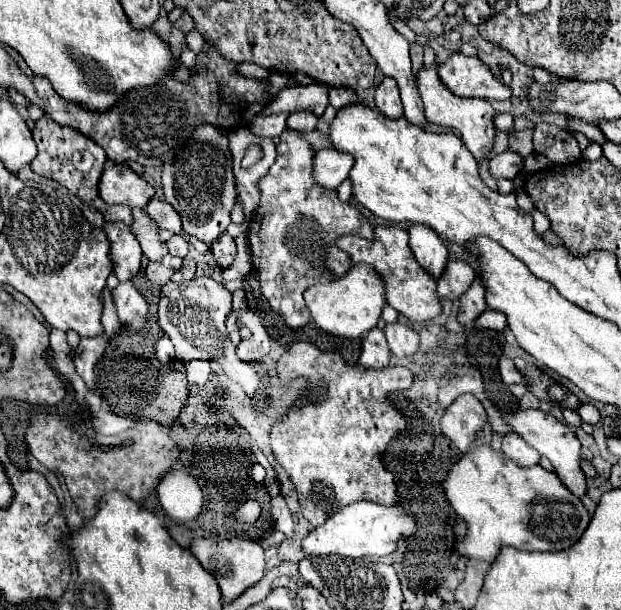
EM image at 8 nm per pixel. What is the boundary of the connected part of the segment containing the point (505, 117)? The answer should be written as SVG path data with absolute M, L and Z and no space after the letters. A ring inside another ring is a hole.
M508 113L496 115L496 129L502 131L504 135L514 135L516 133L516 129L514 129L514 117L508 115Z

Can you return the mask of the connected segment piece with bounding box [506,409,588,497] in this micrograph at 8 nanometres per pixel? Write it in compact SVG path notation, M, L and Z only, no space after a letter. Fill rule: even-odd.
M538 409L510 413L510 415L506 415L506 421L510 423L512 431L520 433L542 457L550 459L550 463L552 463L556 475L560 477L560 481L576 497L584 497L588 493L586 475L582 473L582 467L580 467L581 443L567 425L562 424L552 415L544 413L544 411L538 411Z

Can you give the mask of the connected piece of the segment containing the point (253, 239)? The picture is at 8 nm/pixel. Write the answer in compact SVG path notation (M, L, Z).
M286 129L280 137L280 145L282 147L276 149L278 151L276 163L270 167L268 175L264 179L260 179L262 201L260 201L260 207L256 209L252 221L248 223L248 229L250 229L248 245L252 251L252 265L260 279L262 295L268 299L270 307L284 317L286 325L302 327L310 319L310 313L304 305L302 293L314 283L326 283L326 281L332 281L332 279L344 275L352 265L350 257L336 247L334 239L338 239L340 235L362 235L366 239L372 239L372 225L354 205L340 203L340 199L336 197L336 191L322 189L314 183L314 177L312 177L314 151L310 149L308 141L298 131Z

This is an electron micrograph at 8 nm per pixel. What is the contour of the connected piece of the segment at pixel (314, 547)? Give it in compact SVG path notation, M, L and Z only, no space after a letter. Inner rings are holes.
M358 501L352 505L342 507L334 513L324 525L316 527L302 539L302 553L304 557L318 557L318 555L340 555L340 557L374 557L380 559L390 555L396 549L396 541L400 537L414 535L414 517L402 509L400 505L382 507L370 501Z

